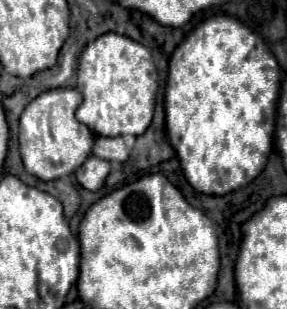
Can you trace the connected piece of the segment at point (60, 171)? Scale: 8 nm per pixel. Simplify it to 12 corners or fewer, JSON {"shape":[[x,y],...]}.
{"shape":[[52,89],[20,117],[20,155],[42,181],[74,173],[94,133],[76,89]]}

